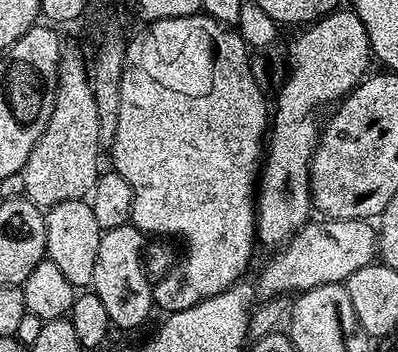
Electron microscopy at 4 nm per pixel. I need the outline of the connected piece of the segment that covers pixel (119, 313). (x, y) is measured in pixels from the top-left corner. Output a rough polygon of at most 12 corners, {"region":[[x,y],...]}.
{"region":[[100,234],[91,292],[119,329],[151,313],[145,234]]}

